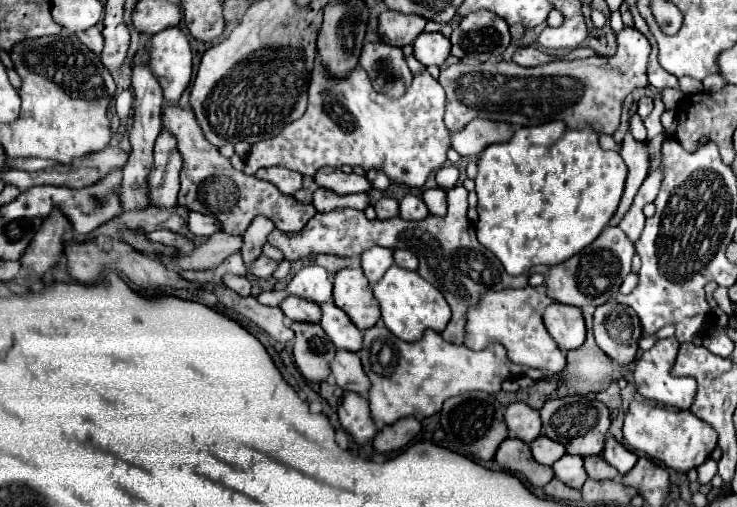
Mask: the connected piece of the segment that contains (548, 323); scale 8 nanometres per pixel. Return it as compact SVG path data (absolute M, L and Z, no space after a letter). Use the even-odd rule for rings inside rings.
M559 302L551 304L543 314L543 322L547 332L563 352L579 348L585 342L585 320L581 310L573 306Z

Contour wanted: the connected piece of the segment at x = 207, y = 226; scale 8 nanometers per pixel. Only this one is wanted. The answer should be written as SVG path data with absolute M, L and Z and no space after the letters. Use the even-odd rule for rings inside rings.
M189 212L189 218L187 218L187 228L191 234L195 236L213 236L217 230L219 230L219 222L213 218L213 216L205 216L201 212Z

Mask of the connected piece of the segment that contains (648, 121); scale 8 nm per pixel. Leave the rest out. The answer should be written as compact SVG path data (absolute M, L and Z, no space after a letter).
M655 96L655 108L653 112L645 118L645 128L647 128L647 138L653 138L657 134L665 134L665 128L661 126L661 114L665 112L665 106L663 106L663 98L661 96Z

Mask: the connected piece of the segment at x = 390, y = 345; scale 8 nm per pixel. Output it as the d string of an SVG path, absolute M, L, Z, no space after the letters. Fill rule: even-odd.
M373 326L363 334L359 358L373 384L369 390L369 408L377 424L393 424L405 416L415 416L419 420L433 416L447 398L463 392L483 390L497 394L503 380L511 374L511 362L501 344L493 342L485 350L475 352L445 342L441 334L433 330L425 330L423 338L417 342L403 342L385 326Z

